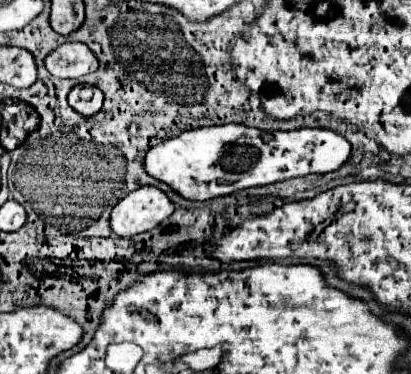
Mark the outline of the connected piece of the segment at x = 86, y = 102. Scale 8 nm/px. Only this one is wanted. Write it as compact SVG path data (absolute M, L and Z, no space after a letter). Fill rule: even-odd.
M74 86L68 94L68 104L82 116L92 116L102 108L102 92L96 86Z

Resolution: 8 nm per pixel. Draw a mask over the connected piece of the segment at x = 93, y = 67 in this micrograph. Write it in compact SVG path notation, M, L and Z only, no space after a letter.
M66 42L44 58L46 70L56 78L80 78L98 70L98 60L82 42Z

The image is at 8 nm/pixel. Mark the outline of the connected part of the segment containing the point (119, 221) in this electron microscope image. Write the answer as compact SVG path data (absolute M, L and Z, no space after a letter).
M142 186L124 196L110 214L110 228L120 238L130 238L156 228L174 212L168 196L154 188Z

